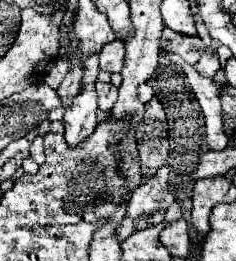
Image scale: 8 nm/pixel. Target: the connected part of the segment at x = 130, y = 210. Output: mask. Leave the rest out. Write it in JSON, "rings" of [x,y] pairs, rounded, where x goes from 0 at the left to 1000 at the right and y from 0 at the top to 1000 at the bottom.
{"rings":[[[691,636],[657,674],[610,690],[568,728],[551,782],[534,789],[534,828],[500,866],[500,889],[483,889],[483,904],[500,904],[500,927],[534,920],[576,881],[695,851],[695,820],[737,774],[737,751],[712,728],[716,670],[720,640]]]}

